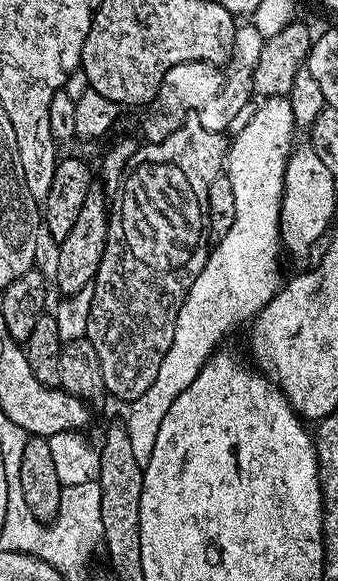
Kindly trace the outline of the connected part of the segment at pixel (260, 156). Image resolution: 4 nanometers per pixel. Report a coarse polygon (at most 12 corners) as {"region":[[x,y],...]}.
{"region":[[289,97],[228,146],[236,216],[213,243],[148,392],[124,417],[136,464],[234,327],[234,274],[280,258]]}

